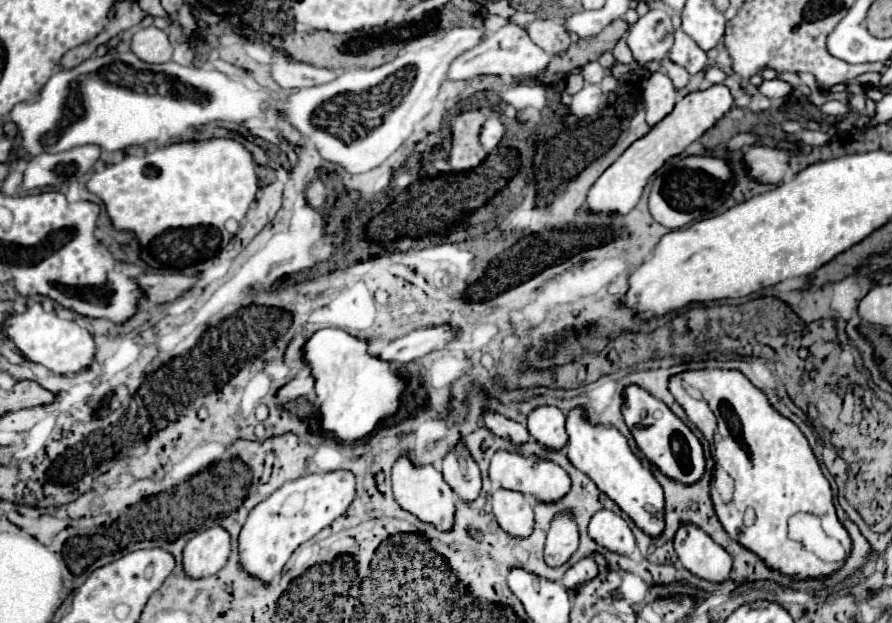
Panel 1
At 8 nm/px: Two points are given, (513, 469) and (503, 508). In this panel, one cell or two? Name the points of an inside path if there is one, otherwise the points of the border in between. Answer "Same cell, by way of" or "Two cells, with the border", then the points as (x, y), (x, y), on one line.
Two cells, with the border (494, 487), (500, 486), (510, 491), (517, 491), (519, 494), (525, 495), (527, 498), (531, 499), (535, 505)

